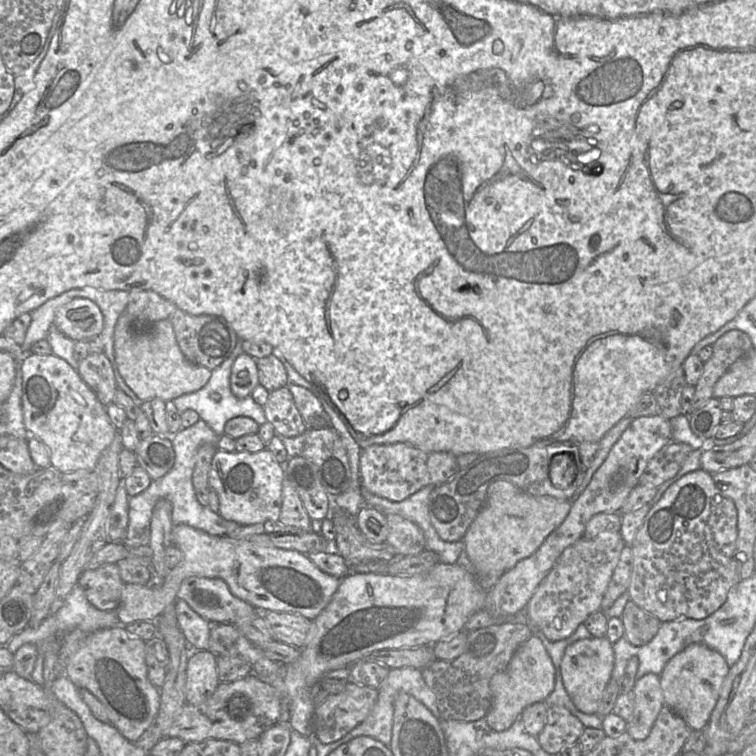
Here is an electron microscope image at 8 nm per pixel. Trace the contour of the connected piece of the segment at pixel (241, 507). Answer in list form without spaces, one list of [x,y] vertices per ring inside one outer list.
[[[266,448],[258,452],[218,450],[213,457],[209,486],[219,497],[218,513],[240,526],[279,521],[284,483],[284,465]]]

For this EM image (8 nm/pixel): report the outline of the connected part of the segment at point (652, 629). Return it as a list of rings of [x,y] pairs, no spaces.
[[[628,601],[620,616],[624,637],[634,646],[644,646],[657,634],[662,622],[651,613]]]

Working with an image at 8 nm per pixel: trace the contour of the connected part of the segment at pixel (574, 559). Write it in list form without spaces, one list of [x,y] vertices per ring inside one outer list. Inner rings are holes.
[[[603,531],[594,538],[581,537],[566,548],[525,608],[530,628],[540,630],[551,641],[558,641],[571,636],[590,614],[600,611],[625,545],[619,531]]]

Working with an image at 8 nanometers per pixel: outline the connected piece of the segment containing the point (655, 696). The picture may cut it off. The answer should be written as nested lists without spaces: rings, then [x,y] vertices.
[[[647,673],[636,679],[632,692],[635,705],[632,717],[627,722],[627,732],[634,740],[645,739],[665,706],[659,676]]]

